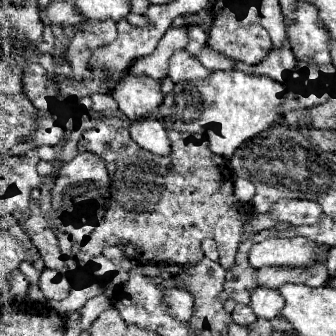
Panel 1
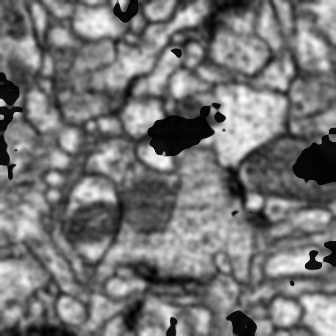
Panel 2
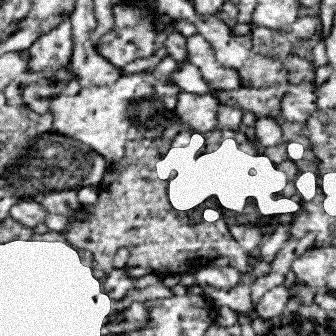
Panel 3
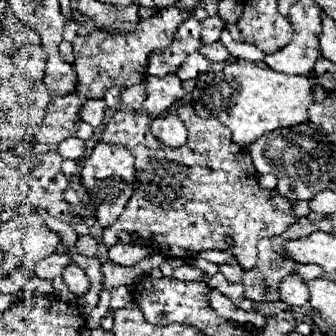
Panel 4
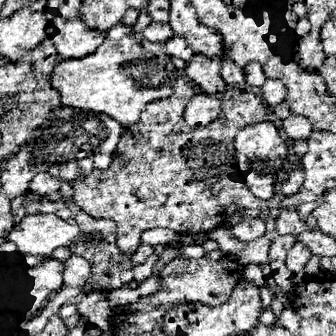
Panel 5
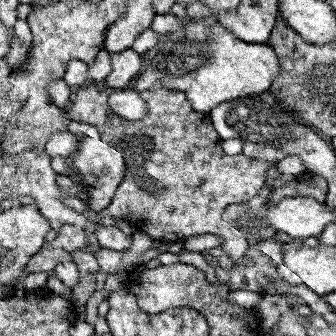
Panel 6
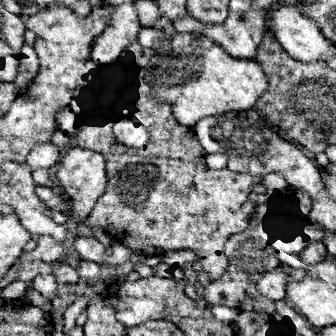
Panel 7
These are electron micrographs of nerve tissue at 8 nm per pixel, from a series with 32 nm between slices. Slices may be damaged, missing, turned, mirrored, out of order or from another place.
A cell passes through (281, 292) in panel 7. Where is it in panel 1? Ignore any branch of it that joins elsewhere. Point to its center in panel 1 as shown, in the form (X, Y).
(266, 303)

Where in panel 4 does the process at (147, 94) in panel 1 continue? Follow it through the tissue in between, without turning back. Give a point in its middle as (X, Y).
(162, 93)

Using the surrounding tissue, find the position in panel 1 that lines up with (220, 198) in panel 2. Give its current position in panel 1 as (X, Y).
(211, 184)

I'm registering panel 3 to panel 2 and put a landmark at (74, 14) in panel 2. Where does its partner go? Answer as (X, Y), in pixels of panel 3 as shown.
(292, 4)

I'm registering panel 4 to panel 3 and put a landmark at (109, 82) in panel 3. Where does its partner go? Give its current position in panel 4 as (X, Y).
(279, 71)

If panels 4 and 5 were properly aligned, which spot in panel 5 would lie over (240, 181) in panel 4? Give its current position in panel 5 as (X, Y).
(131, 161)

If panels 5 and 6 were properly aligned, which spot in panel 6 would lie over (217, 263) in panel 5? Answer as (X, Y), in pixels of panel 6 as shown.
(148, 272)

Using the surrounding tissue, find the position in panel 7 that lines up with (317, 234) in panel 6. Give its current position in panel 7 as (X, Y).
(300, 250)

